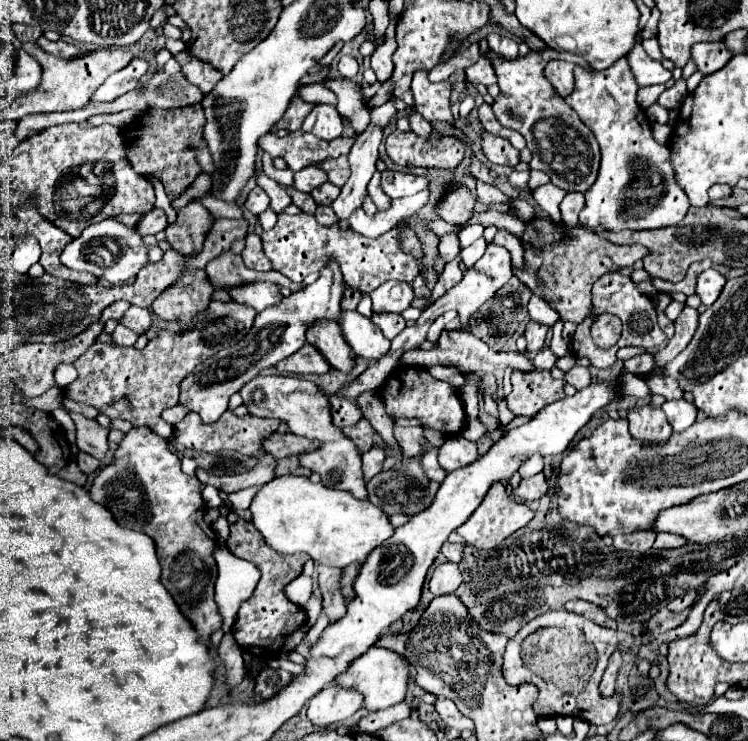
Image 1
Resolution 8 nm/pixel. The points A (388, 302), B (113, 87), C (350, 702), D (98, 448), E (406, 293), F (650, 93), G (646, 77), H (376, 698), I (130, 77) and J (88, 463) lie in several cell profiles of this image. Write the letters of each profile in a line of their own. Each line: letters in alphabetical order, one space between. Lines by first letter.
A E
B I
C
D
F
G
H
J

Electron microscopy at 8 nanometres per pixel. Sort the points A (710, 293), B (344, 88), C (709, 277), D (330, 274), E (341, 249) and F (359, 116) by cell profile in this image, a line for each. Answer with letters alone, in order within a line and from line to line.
A C
B F
D
E

